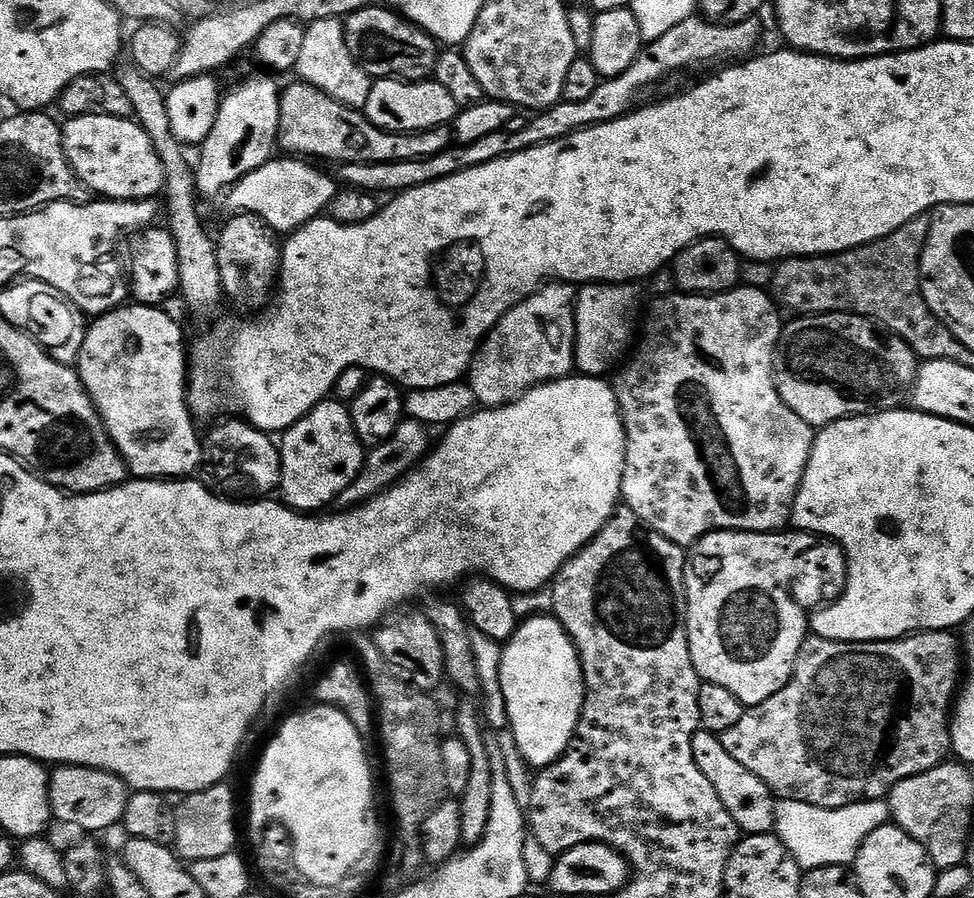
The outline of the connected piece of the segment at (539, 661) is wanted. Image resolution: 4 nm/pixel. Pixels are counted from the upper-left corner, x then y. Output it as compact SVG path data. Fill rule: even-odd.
M555 615L529 616L517 623L515 634L502 648L499 695L504 696L504 708L508 711L509 722L512 723L512 740L516 743L521 758L532 770L550 766L571 746L584 709L584 671L574 642Z

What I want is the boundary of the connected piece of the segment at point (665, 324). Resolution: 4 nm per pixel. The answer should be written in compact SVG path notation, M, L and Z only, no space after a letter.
M737 286L717 296L673 294L653 299L652 309L649 312L647 309L646 319L642 324L642 335L630 359L619 369L620 377L614 380L620 417L624 419L624 433L626 434L626 462L620 487L623 503L630 510L634 510L634 514L638 514L638 518L646 527L681 546L691 546L709 532L721 530L778 532L787 529L792 518L792 507L796 501L800 483L804 481L804 471L812 453L813 428L806 422L802 422L802 418L798 418L798 414L794 414L794 410L790 410L786 402L782 402L782 394L778 394L774 382L772 357L776 350L776 343L780 340L781 309L767 291L764 293L760 288L744 287Z

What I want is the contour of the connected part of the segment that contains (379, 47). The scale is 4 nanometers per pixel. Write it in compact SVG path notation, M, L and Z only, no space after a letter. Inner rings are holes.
M369 6L344 17L346 45L362 70L376 80L406 80L419 82L435 73L441 49L433 36L405 20L391 7Z

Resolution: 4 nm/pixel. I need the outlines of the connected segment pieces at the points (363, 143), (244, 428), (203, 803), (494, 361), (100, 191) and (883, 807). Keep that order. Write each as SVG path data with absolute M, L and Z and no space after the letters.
M295 82L289 88L285 87L280 94L280 134L278 137L278 144L281 149L285 148L285 153L291 154L296 158L312 158L308 156L317 156L320 160L336 160L340 164L381 164L382 162L402 162L403 160L417 160L418 158L426 158L427 156L433 156L438 154L442 150L453 147L455 144L469 144L470 142L478 142L482 138L488 137L489 134L498 134L504 131L506 122L510 122L510 118L514 118L518 114L518 109L514 107L513 104L507 104L501 100L490 100L485 98L478 106L470 106L463 110L457 111L456 119L452 121L451 124L443 124L437 128L431 128L425 132L387 132L382 130L378 126L374 126L370 121L368 121L363 111L359 108L348 108L347 105L340 101L336 101L334 98L328 96L328 94L323 93L322 90L316 89L313 85L306 84L303 82Z
M243 418L235 419L230 421L229 424L220 425L209 436L205 435L203 437L202 447L204 453L200 459L198 479L201 484L207 484L209 490L229 500L237 502L259 502L271 497L279 489L280 475L282 474L280 449L277 441L269 433L258 430L253 424L249 424Z
M228 782L189 792L184 805L176 809L176 855L192 865L204 858L222 858L236 847L236 796Z
M548 282L533 296L527 296L518 306L511 308L495 324L488 337L480 344L476 357L468 368L466 383L474 390L477 405L486 408L501 408L514 403L519 396L525 396L531 388L560 380L573 371L576 363L576 313L574 305L578 292L567 282Z
M106 115L73 116L63 121L62 131L66 158L89 193L105 200L151 200L161 195L164 167L154 150L154 142L150 142L150 134L146 134L146 130L142 130L135 119L123 120Z
M887 799L860 800L857 804L851 804L845 808L819 808L818 806L810 806L806 802L780 800L776 805L774 832L780 837L786 850L790 850L792 857L799 862L801 869L838 866L839 864L852 866L855 865L856 855L862 842L866 842L866 838L870 838L870 834L874 834L874 830L878 830L883 824L889 823L891 820L892 812L888 809Z

